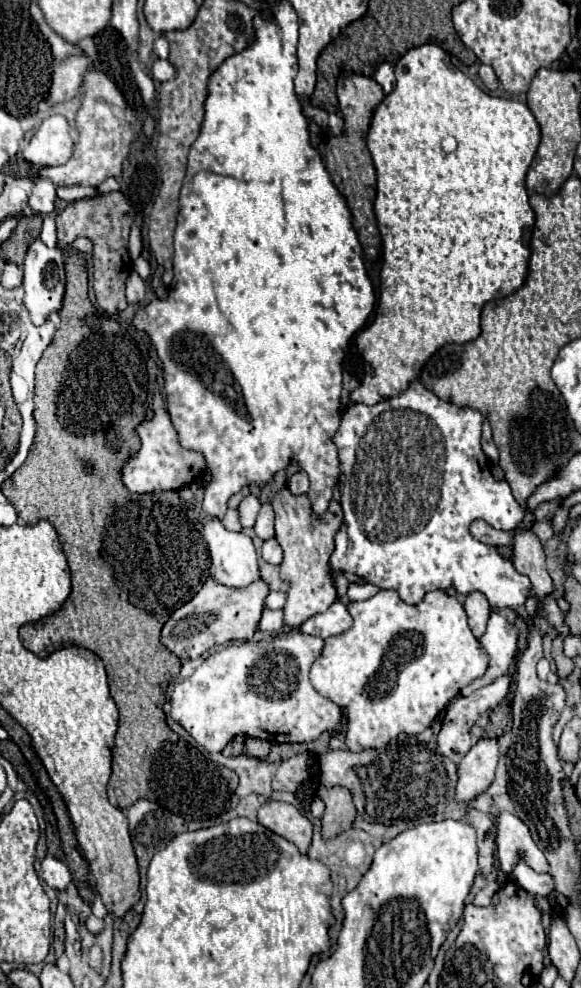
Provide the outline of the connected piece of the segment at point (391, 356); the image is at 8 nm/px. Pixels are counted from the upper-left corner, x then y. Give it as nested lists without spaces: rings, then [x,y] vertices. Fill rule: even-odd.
[[[423,44],[417,48],[411,48],[397,64],[395,64],[395,78],[397,84],[391,94],[387,94],[379,106],[373,112],[371,126],[367,132],[367,148],[371,152],[375,170],[377,170],[377,196],[375,196],[375,216],[377,226],[383,238],[383,266],[381,266],[381,292],[379,292],[379,304],[375,310],[375,318],[369,326],[357,332],[355,344],[363,358],[363,380],[361,384],[349,392],[349,402],[343,406],[343,412],[353,404],[377,404],[389,396],[397,396],[407,388],[407,382],[417,378],[419,368],[427,362],[427,358],[439,350],[445,344],[465,344],[475,340],[479,336],[479,314],[487,300],[509,296],[511,292],[519,290],[527,276],[527,264],[529,264],[529,242],[531,242],[531,224],[535,222],[535,214],[529,206],[529,196],[525,190],[525,174],[527,168],[537,152],[539,146],[539,126],[531,114],[531,110],[517,102],[507,98],[497,98],[485,94],[481,88],[475,86],[475,82],[465,76],[459,68],[451,64],[449,54],[439,48],[437,44]]]

